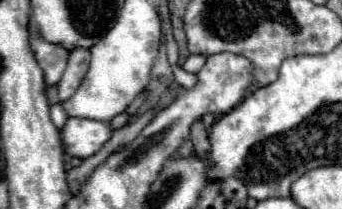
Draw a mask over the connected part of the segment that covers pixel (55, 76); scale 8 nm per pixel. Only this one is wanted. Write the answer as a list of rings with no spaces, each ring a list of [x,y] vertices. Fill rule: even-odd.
[[[31,27],[31,49],[35,53],[37,63],[45,71],[45,83],[47,85],[57,85],[61,79],[65,67],[67,67],[67,57],[69,53],[65,49],[59,49],[59,45],[51,45],[39,37],[35,27]]]

